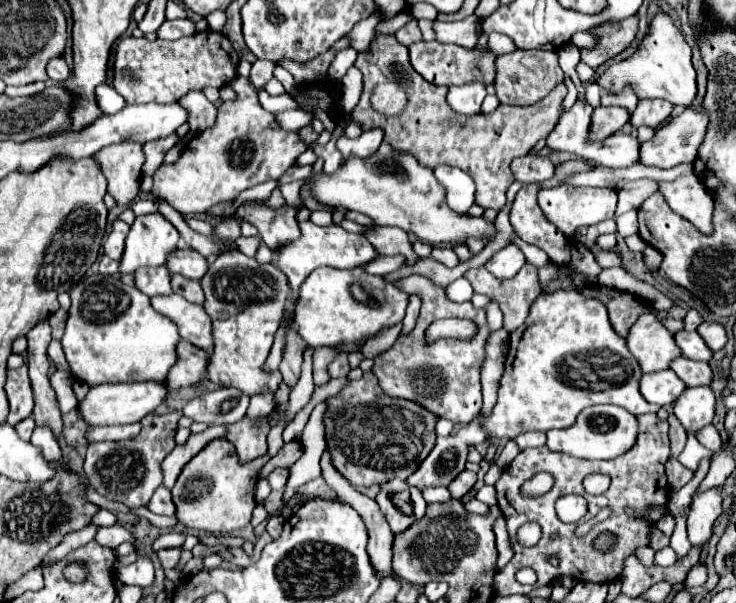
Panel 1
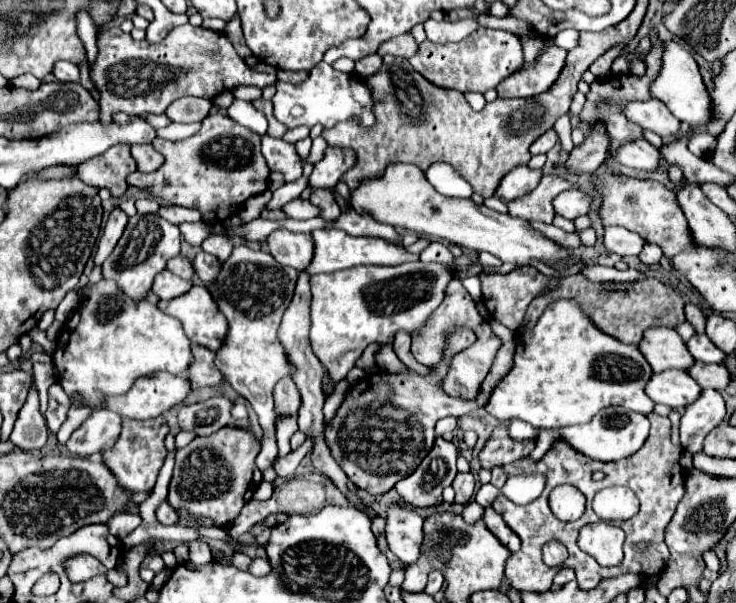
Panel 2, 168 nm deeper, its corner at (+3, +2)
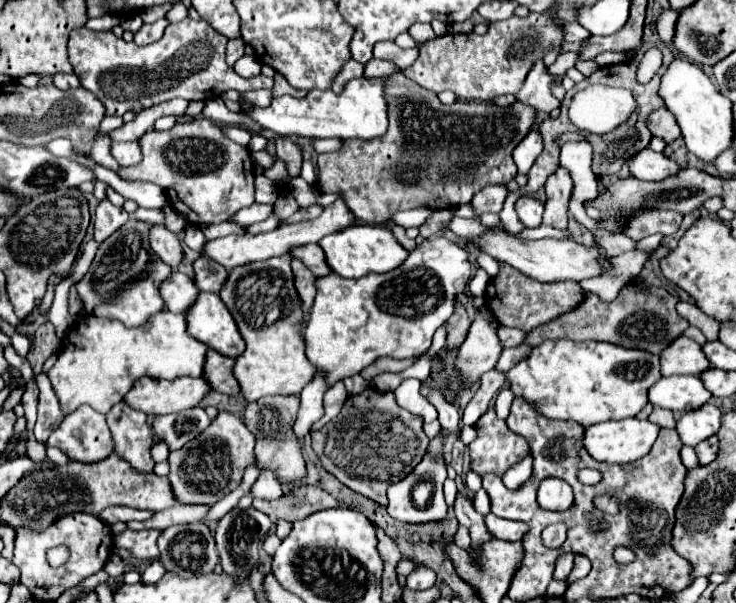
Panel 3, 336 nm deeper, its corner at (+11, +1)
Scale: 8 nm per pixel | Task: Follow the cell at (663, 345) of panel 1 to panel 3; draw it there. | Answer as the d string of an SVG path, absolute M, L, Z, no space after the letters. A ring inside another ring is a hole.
M679 335L659 353L661 375L701 375L709 369L707 357L701 353L701 345L693 339Z

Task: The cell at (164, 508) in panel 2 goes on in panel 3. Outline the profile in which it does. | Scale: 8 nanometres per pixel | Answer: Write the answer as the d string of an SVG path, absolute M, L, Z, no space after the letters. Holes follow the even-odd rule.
M126 528L123 532L114 536L114 545L129 549L133 557L137 559L157 559L157 537L161 535L161 529L143 529L143 531L132 531Z

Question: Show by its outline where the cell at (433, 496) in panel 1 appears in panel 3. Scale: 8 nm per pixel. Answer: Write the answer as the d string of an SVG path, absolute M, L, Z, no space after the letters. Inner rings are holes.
M447 478L443 485L443 492L447 505L453 506L458 493L455 481Z

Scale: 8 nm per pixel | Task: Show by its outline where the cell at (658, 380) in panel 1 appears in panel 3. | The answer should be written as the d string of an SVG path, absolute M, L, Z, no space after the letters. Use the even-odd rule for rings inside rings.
M661 377L649 389L651 405L671 411L691 411L711 399L699 377Z

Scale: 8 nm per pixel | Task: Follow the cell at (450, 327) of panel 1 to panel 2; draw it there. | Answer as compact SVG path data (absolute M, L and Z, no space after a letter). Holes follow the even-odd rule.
M457 328L450 332L447 347L443 353L443 362L435 366L437 372L433 376L423 378L413 370L407 370L405 374L399 374L399 376L377 372L361 378L357 386L351 388L349 396L345 398L345 402L341 404L341 408L337 410L335 418L331 420L325 432L325 442L333 458L341 466L341 470L357 488L367 490L369 494L389 492L395 486L395 482L413 474L421 464L421 460L431 452L433 440L435 440L435 422L439 418L463 416L487 404L491 390L505 376L505 372L513 368L515 342L503 342L487 378L481 384L479 394L473 400L447 396L447 392L443 392L441 388L441 380L449 370L453 354L459 350L465 350L473 342L475 342L473 330Z

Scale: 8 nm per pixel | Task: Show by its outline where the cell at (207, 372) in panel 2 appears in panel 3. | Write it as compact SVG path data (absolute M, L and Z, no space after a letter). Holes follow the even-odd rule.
M209 349L207 351L207 357L205 357L205 373L203 377L207 379L209 387L213 391L219 391L219 393L225 393L225 395L239 395L239 385L237 385L237 379L233 377L233 359Z

